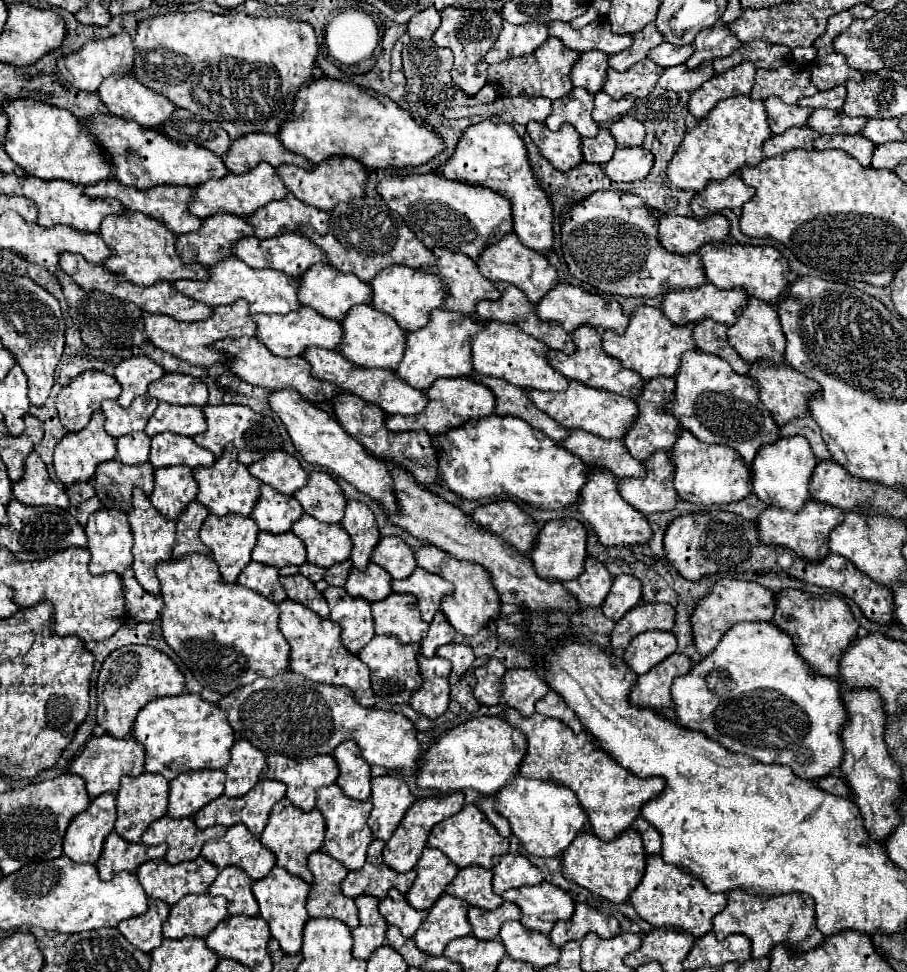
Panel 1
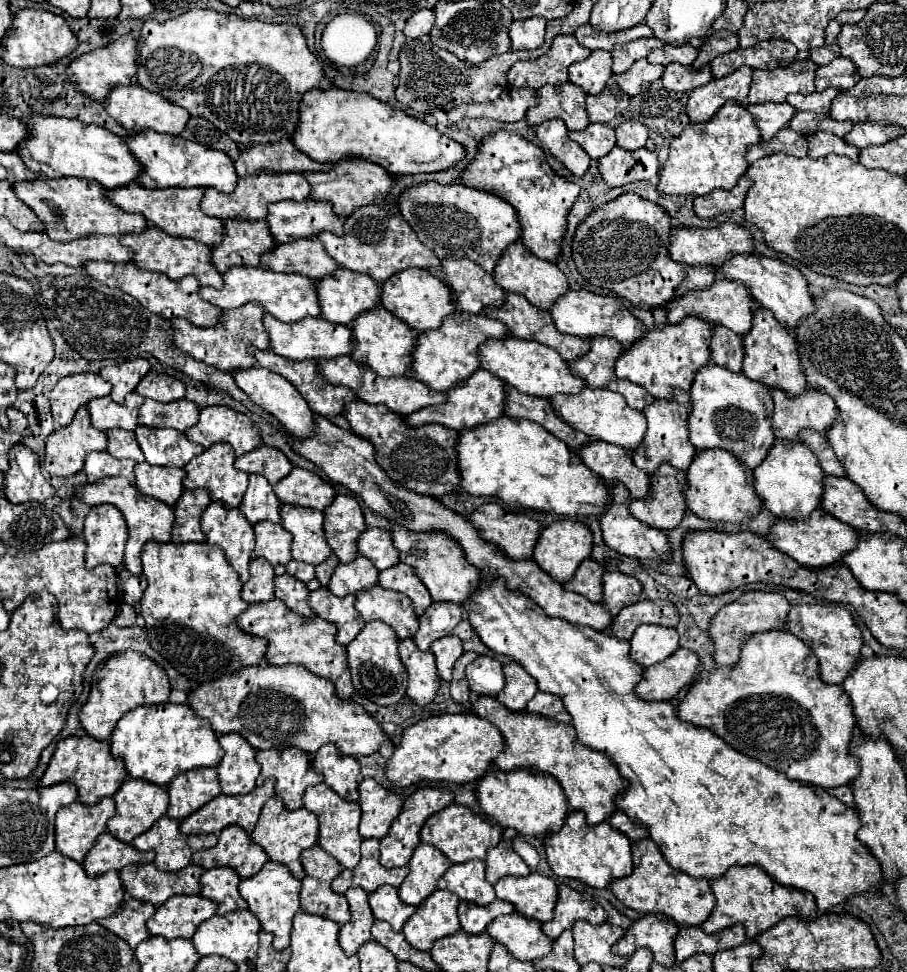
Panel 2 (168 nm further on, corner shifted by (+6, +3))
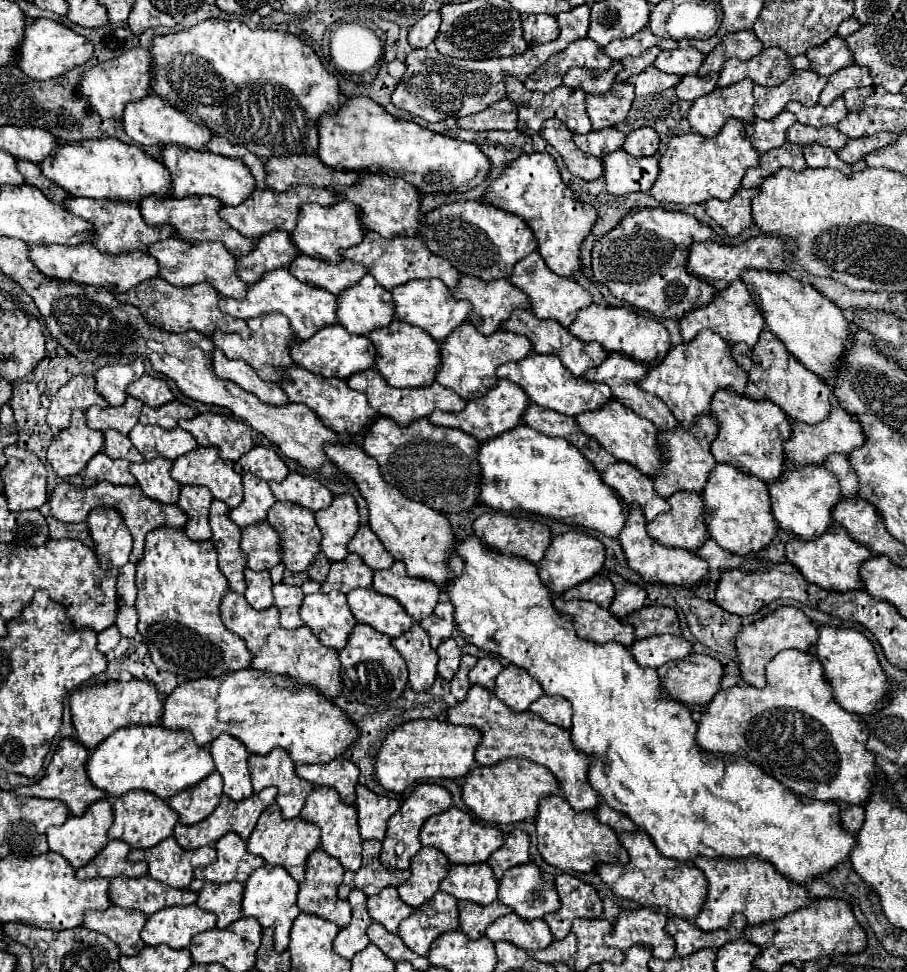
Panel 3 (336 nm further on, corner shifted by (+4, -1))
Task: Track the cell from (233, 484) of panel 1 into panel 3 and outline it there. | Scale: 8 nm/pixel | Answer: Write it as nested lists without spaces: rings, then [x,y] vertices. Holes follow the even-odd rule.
[[[197,447],[173,461],[171,477],[181,485],[205,485],[213,497],[229,507],[243,501],[241,475],[235,473],[233,461],[223,461],[211,447]]]

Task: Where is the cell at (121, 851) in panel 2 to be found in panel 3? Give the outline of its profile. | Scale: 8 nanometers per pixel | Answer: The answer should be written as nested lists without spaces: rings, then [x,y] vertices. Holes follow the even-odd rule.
[[[109,841],[107,847],[85,867],[77,871],[77,879],[93,879],[93,877],[143,877],[147,875],[147,865],[133,863],[127,859],[131,847],[123,841]]]

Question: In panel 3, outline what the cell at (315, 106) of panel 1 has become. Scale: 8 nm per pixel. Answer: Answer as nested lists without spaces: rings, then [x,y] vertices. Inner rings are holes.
[[[367,97],[347,99],[339,113],[319,119],[319,159],[337,171],[377,171],[401,177],[425,195],[471,191],[491,171],[487,155],[475,143],[451,139],[413,121],[397,119]]]

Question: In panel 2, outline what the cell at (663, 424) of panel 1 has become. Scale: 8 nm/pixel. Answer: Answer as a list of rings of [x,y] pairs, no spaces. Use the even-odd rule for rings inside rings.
[[[675,389],[671,399],[655,399],[651,405],[647,405],[643,409],[643,415],[647,417],[647,433],[641,441],[641,445],[637,447],[637,451],[633,451],[633,461],[639,469],[653,473],[653,469],[657,469],[657,465],[661,463],[671,463],[675,469],[687,471],[693,455],[695,455],[695,447],[689,441],[689,433],[687,433],[687,413],[689,413],[689,393]]]

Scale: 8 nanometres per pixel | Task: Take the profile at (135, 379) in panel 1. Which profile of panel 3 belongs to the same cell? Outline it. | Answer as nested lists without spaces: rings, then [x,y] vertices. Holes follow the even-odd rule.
[[[135,359],[127,365],[105,365],[95,373],[95,389],[109,405],[123,405],[127,399],[125,387],[143,375],[143,361]]]

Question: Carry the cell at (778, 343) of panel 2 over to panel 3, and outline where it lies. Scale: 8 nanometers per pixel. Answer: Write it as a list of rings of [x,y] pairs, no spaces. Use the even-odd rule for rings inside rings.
[[[765,329],[761,333],[757,345],[753,347],[751,359],[753,359],[753,369],[749,371],[745,397],[753,399],[753,401],[767,399],[767,401],[775,403],[777,407],[781,407],[781,411],[787,413],[787,417],[791,421],[799,421],[799,423],[807,423],[807,425],[817,425],[829,417],[829,411],[833,407],[831,389],[827,389],[827,385],[823,385],[823,379],[815,377],[815,373],[811,373],[803,365],[799,365],[799,361],[795,361],[795,357],[791,357],[791,353],[787,353],[785,345],[769,329]]]

